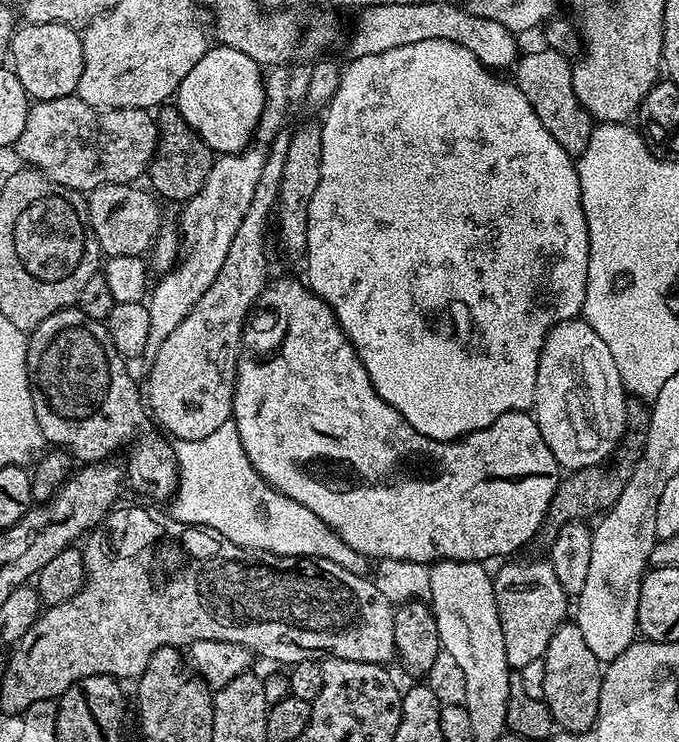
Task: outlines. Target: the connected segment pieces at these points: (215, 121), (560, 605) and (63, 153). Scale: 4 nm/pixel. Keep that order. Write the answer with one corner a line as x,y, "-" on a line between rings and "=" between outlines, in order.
225,44
212,46
198,58
198,62
194,62
194,70
182,78
174,97
174,107
213,153
242,152
253,143
264,109
264,77
261,65
256,64
250,54
242,54
242,50
234,50
=
512,558
504,564
500,569
495,569
492,577
492,585
494,586
494,602
498,602
498,618
502,622
502,646
506,646
506,662
509,669
516,670
516,668
528,668
532,663
539,661
543,657
546,646
550,646
550,638
554,638
554,634
560,628
561,624
565,623
570,616
570,598
562,590
562,582
558,582
558,578
554,574
551,564
547,559
540,558
540,560
516,560
520,558
=
79,94
75,96
67,96
66,98
50,98
49,100
37,100
35,103
31,105
28,109
28,117
26,118
26,126
22,126
22,134
16,139
16,143
14,145
14,152
17,152
18,155
21,156
23,163
30,168
37,168
40,172
43,172
45,176
48,176
54,182
58,182
62,186
66,186
67,188
73,188
74,190
78,190
82,193
89,193
94,191
98,186
102,186
103,184
131,184
133,182
139,181
139,176
142,177
149,171
149,164
152,161
152,156
155,154
156,150
156,143
157,143
157,121
154,119
153,113
146,108
95,108
94,106
90,106
86,103
83,98

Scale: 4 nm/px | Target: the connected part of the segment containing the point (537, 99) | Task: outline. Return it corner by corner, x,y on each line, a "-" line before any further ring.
540,46
537,52
528,52
519,57
514,65
514,83
522,94
526,94
526,102
534,106
534,114
538,114
538,122
554,134
558,146
566,150
573,158
578,158
586,150
590,142
590,134
594,127
592,115
583,108
574,94
572,81
572,64
569,57
556,52
547,46

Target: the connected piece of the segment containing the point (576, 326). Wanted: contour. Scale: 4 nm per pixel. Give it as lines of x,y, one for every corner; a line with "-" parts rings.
563,320
553,326
538,362
534,415
561,469
603,465
615,453
628,424
628,399
610,346
598,338
587,320

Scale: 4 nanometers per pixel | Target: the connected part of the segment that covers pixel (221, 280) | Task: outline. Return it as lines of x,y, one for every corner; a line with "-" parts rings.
283,131
279,132
275,140
271,141
270,151
264,157
258,186
254,186
254,198
250,198
250,210
246,210
246,214
242,218
242,226
238,226
238,234
234,234
234,242
230,242
230,251
226,254
226,262
222,262
222,270
218,270
218,278
214,278
214,282
210,284
210,290
206,290
206,294
202,294
202,298
198,298
198,302
190,310
190,314
186,314
186,318
166,338
166,342
162,342
155,349
156,358
153,360
152,370
148,374
146,404
155,423
169,437
176,440
206,438
206,434
214,434
214,430
218,430
218,426
232,420
236,371
244,347
244,327
248,325
248,316
252,312
252,307
256,305
257,298
270,282
270,275
268,276
268,224
270,228
270,217
273,215
276,199
280,193
282,166
286,162
288,137
289,133

